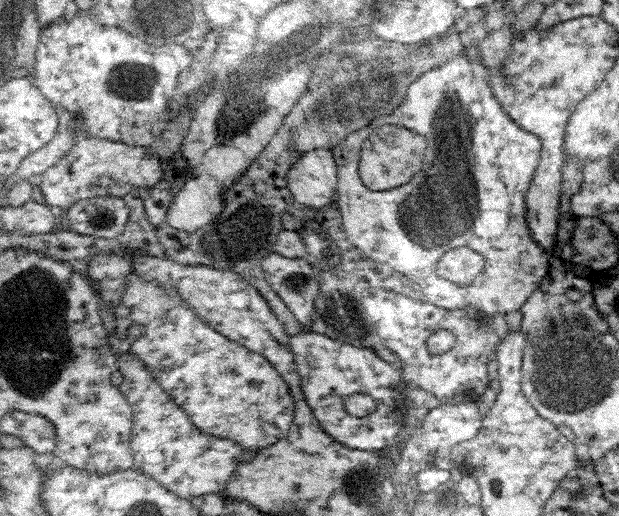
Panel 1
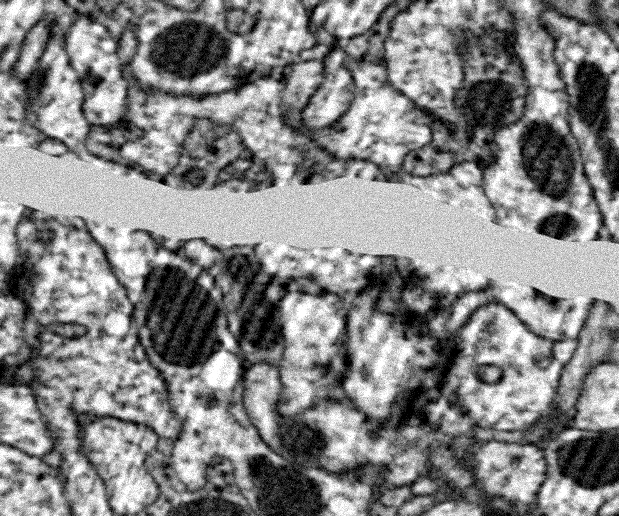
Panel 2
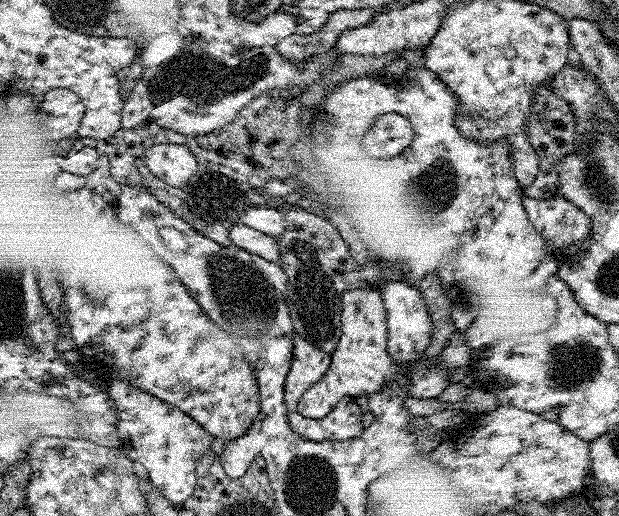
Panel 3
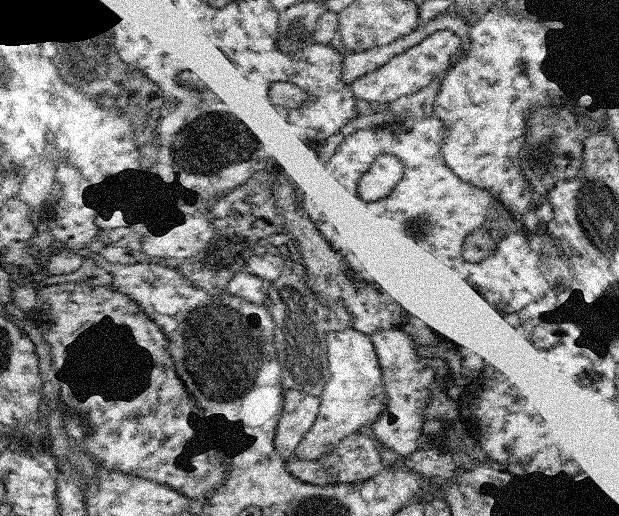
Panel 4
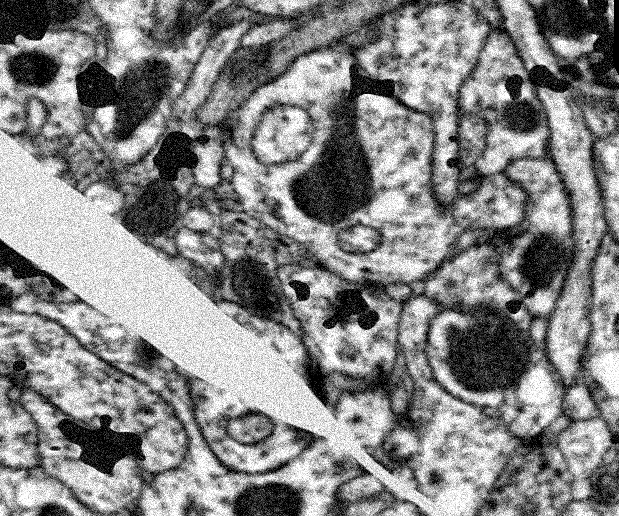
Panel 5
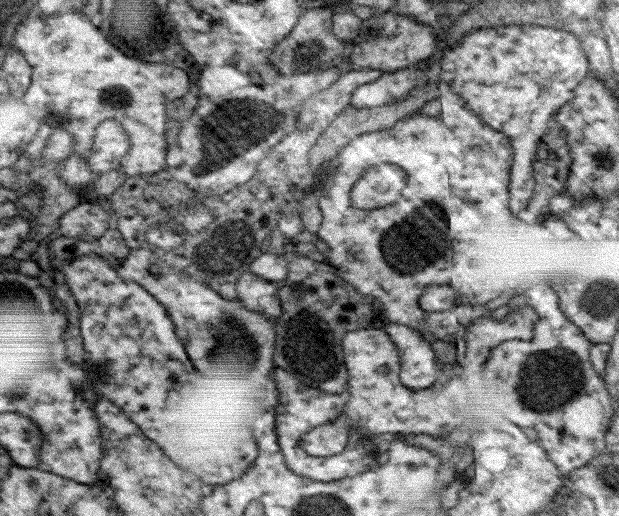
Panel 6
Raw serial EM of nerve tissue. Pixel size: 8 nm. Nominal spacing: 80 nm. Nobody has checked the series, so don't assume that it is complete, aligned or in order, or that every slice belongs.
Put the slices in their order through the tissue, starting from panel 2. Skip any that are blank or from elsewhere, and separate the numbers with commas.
2, 4, 3, 6, 5, 1

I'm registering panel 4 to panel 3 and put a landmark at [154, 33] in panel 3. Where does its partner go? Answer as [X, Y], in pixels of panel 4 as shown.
[171, 96]

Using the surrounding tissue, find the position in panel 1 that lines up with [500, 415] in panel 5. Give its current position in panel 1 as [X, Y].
[570, 436]

